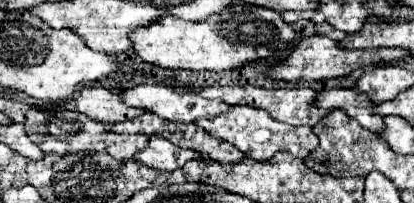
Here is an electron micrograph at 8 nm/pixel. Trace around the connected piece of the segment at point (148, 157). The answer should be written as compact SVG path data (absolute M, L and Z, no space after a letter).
M152 135L148 147L144 151L140 151L138 155L134 155L134 159L138 159L140 163L160 169L160 171L174 171L194 157L200 157L200 155L196 151L172 145L162 135Z

